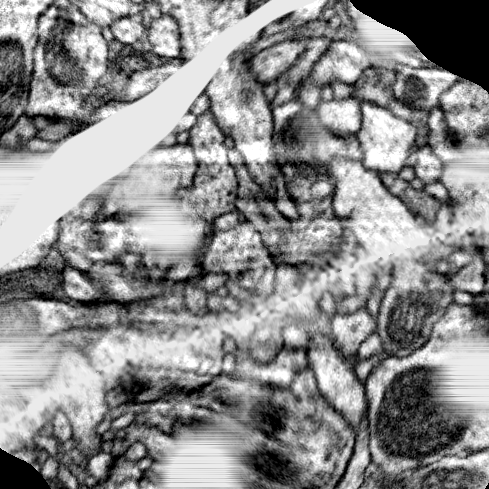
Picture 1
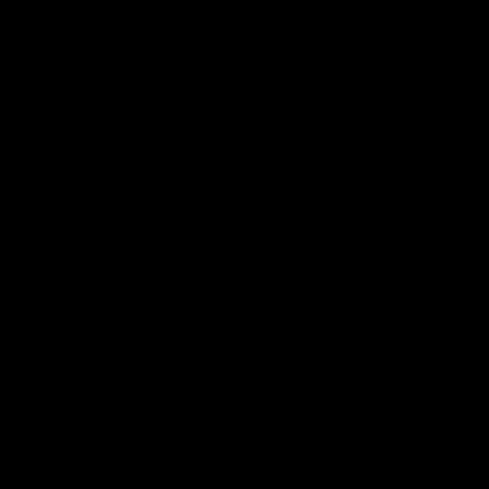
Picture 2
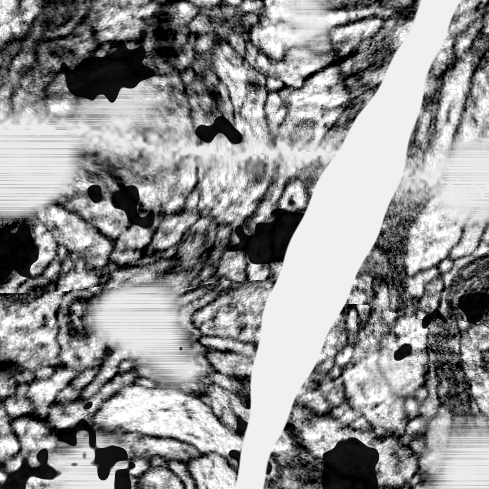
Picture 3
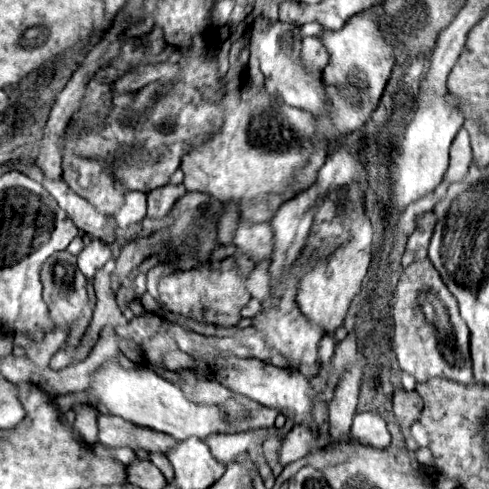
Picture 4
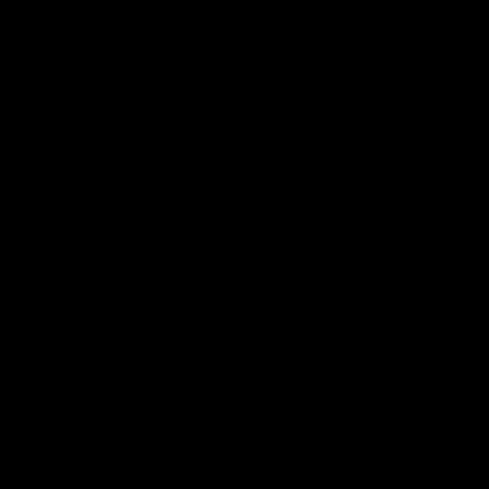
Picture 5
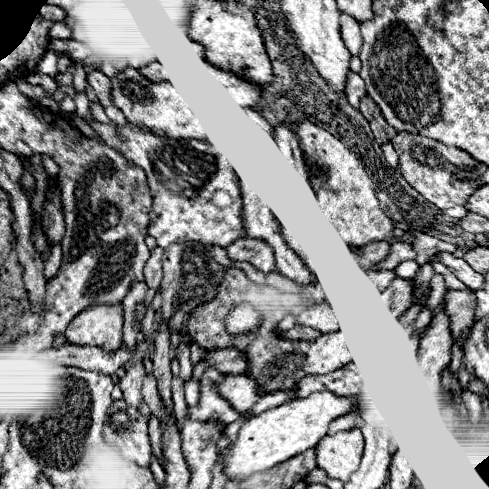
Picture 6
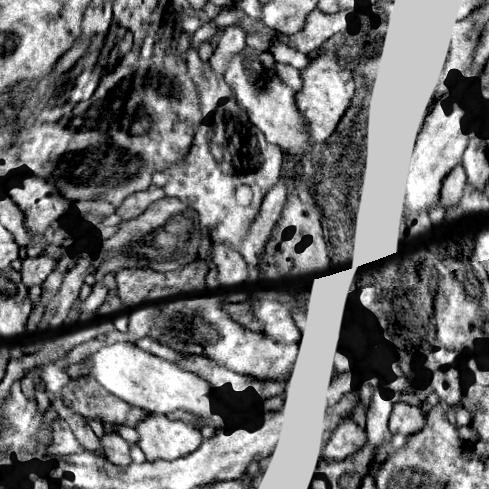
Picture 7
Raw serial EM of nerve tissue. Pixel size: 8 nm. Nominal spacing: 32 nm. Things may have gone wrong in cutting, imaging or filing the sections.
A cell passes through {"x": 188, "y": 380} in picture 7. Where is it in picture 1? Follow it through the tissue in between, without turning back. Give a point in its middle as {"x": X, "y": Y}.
{"x": 389, "y": 232}

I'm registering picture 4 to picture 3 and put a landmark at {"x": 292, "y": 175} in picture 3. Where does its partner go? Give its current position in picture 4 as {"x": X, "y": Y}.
{"x": 335, "y": 140}

